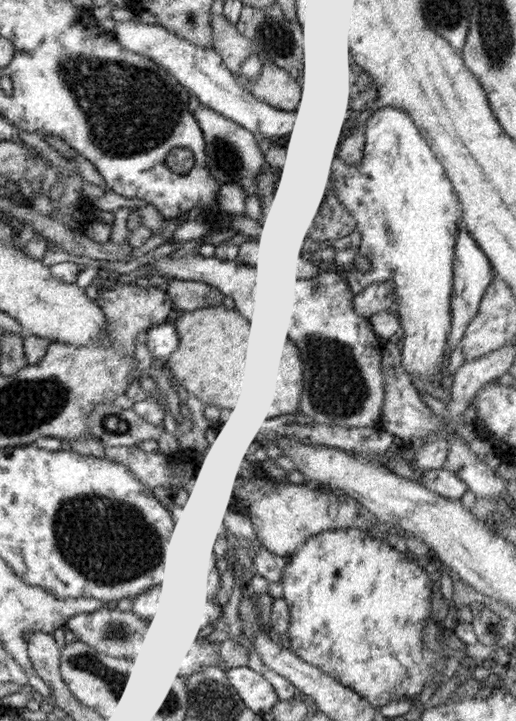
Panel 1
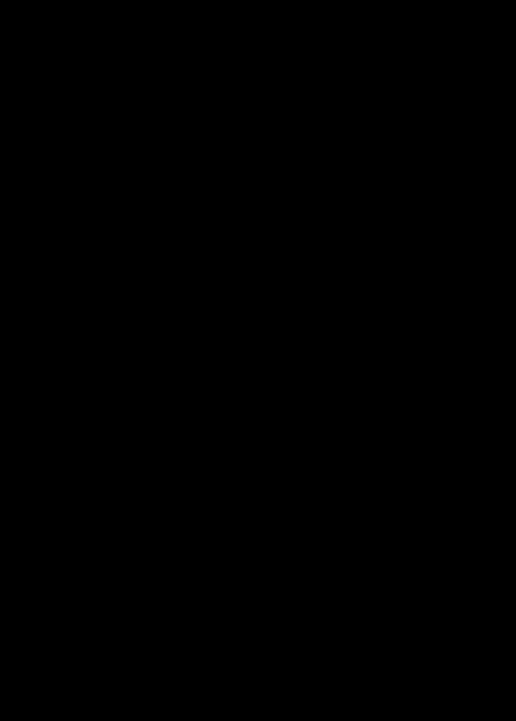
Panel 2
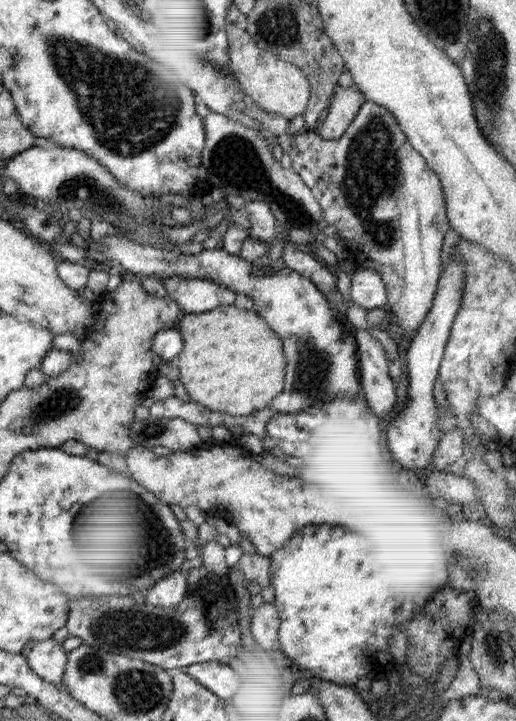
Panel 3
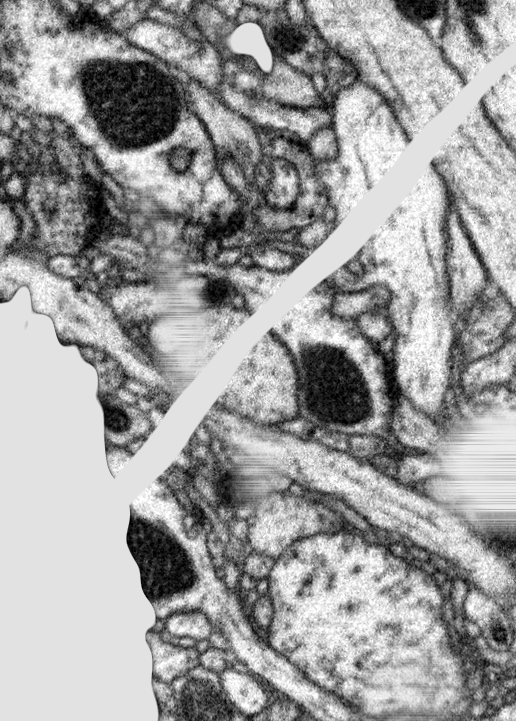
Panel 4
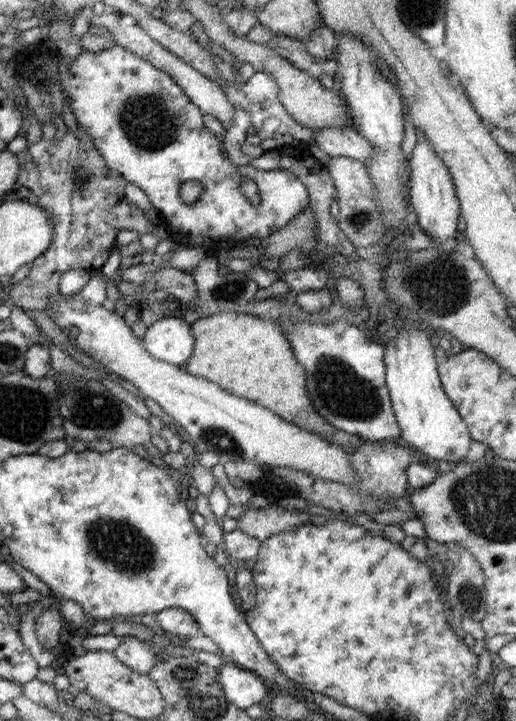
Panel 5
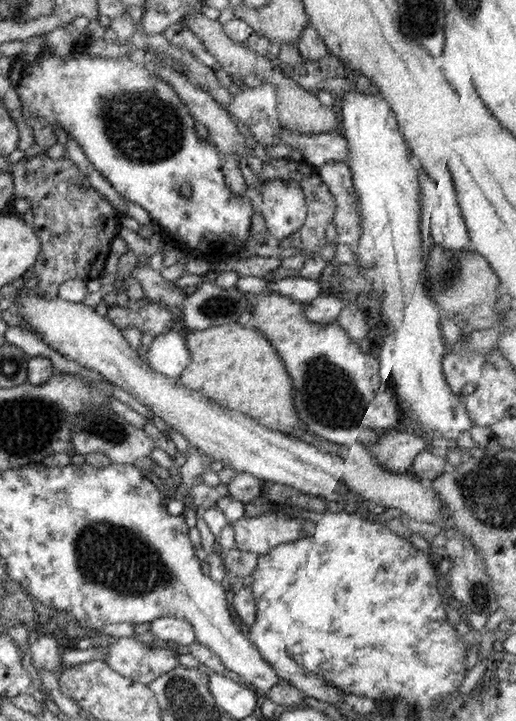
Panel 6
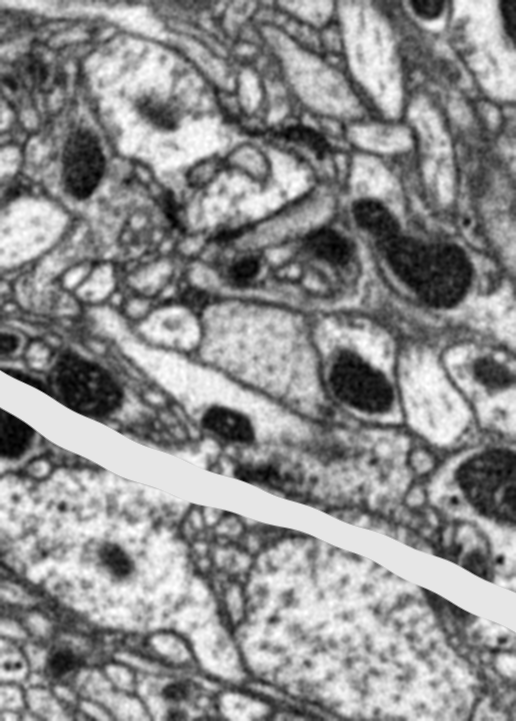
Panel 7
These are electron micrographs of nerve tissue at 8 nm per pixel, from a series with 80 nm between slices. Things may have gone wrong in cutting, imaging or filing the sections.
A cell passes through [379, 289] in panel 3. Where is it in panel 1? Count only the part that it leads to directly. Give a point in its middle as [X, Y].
[382, 297]

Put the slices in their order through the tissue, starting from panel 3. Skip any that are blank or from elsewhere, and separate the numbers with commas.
3, 1, 4, 6, 5, 7

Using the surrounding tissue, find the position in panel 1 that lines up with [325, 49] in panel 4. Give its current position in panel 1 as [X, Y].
[357, 65]

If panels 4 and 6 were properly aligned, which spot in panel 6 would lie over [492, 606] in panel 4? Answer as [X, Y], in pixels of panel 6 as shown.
[478, 579]

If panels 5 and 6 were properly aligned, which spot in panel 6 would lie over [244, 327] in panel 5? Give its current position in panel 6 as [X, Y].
[241, 339]

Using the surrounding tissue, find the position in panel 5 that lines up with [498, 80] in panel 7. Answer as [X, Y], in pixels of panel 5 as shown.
[492, 91]

